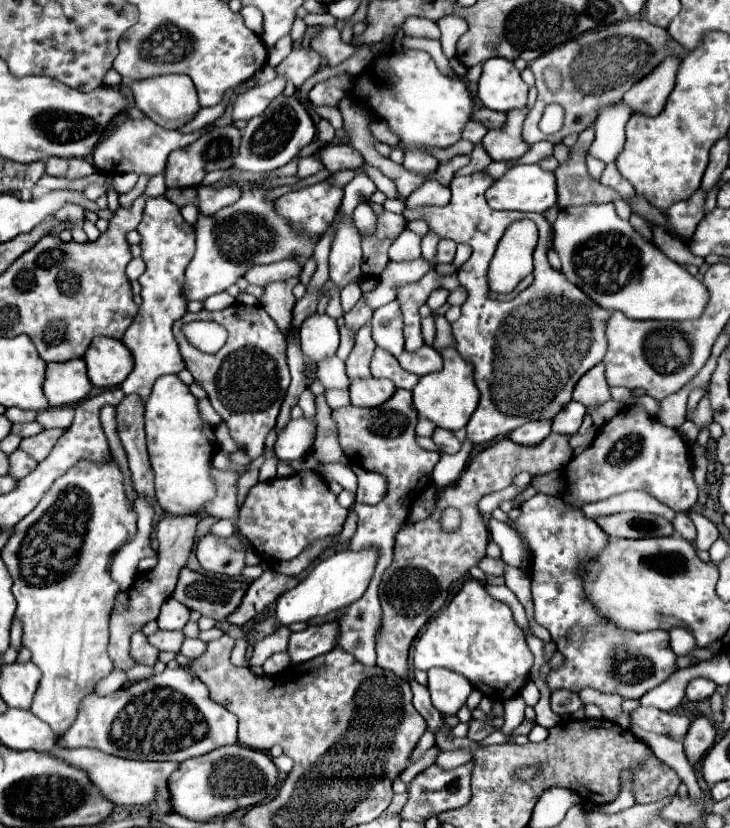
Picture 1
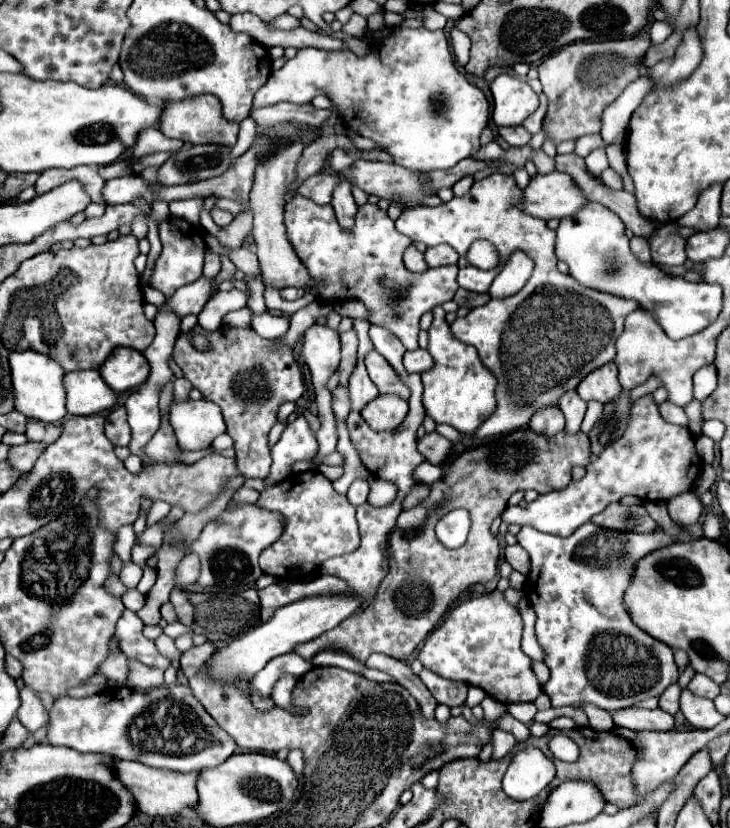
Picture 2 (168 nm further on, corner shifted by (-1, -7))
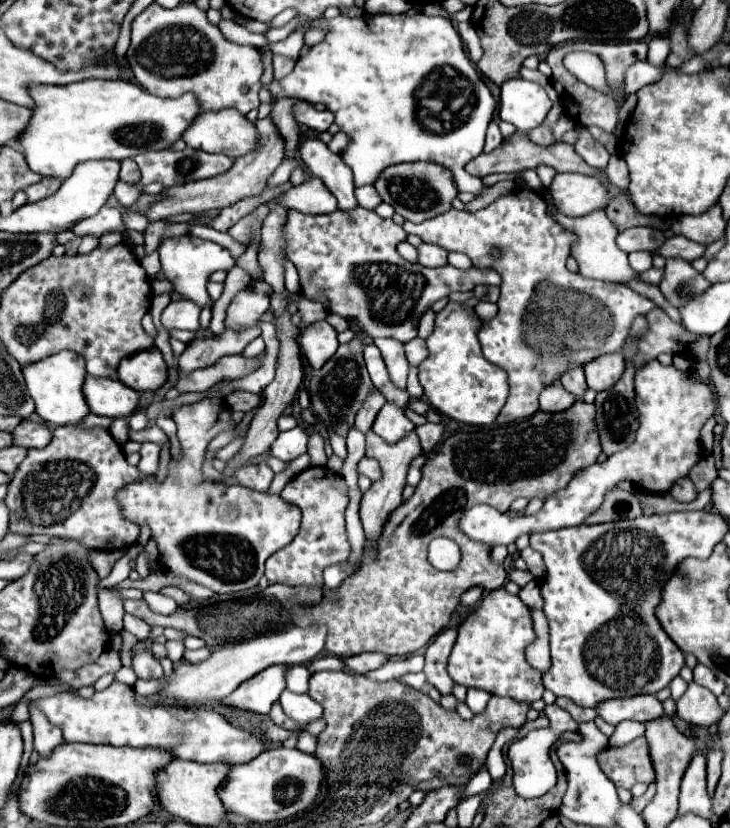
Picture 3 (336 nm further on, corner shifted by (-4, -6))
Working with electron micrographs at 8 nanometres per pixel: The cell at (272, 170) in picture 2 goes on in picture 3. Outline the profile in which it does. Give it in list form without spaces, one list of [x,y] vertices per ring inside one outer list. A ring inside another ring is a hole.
[[[278,99],[274,101],[272,105],[272,111],[270,111],[270,119],[272,123],[276,125],[280,137],[284,139],[284,155],[286,157],[294,157],[296,155],[296,149],[300,145],[300,135],[298,135],[298,123],[292,119],[292,103],[296,99]]]

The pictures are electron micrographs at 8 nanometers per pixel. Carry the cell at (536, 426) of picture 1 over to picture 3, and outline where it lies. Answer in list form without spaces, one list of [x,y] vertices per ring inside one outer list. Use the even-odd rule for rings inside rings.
[[[556,381],[552,387],[546,387],[540,393],[540,411],[544,413],[560,413],[566,411],[574,405],[574,395],[568,395],[568,391],[564,391],[560,387],[560,381]]]

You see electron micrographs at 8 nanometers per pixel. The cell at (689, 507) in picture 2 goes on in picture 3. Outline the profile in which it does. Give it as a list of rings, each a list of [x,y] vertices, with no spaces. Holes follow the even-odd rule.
[[[684,477],[684,479],[678,479],[670,491],[670,495],[676,499],[676,501],[694,501],[696,499],[696,487],[694,483]]]

